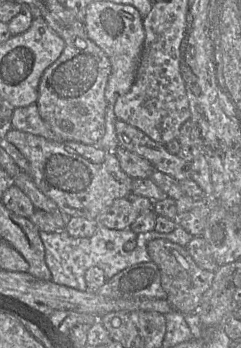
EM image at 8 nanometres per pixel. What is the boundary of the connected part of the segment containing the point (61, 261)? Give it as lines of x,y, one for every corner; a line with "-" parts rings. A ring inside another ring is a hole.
99,225
95,234
90,238
73,238
66,229
50,233
40,231
39,235
45,248
45,261
51,272
51,281
79,291
87,290
85,272
90,267
102,269
106,279
109,280
128,267
152,261
147,251
149,241
166,239
186,247
193,238
191,234
179,225
169,233
160,233
156,230
134,233
130,228
116,230

